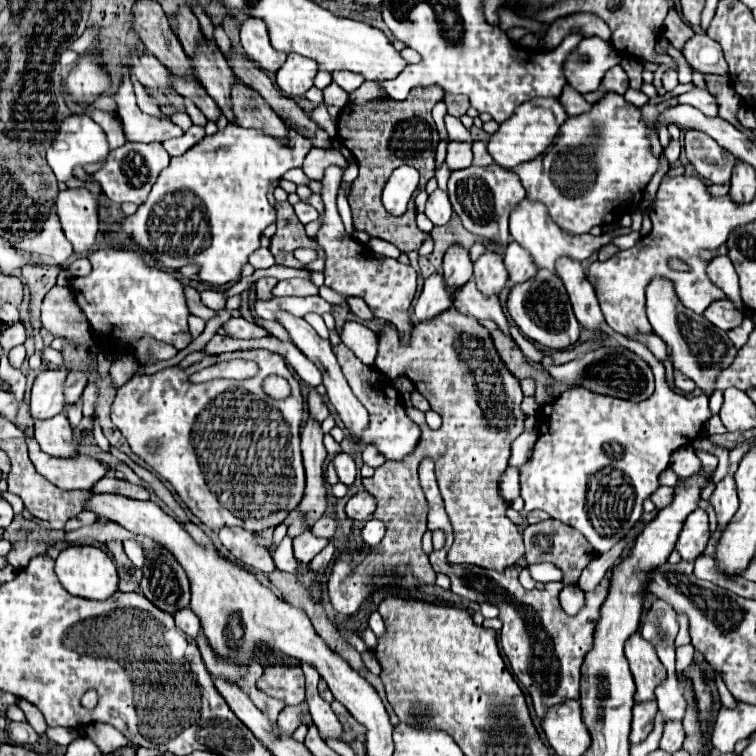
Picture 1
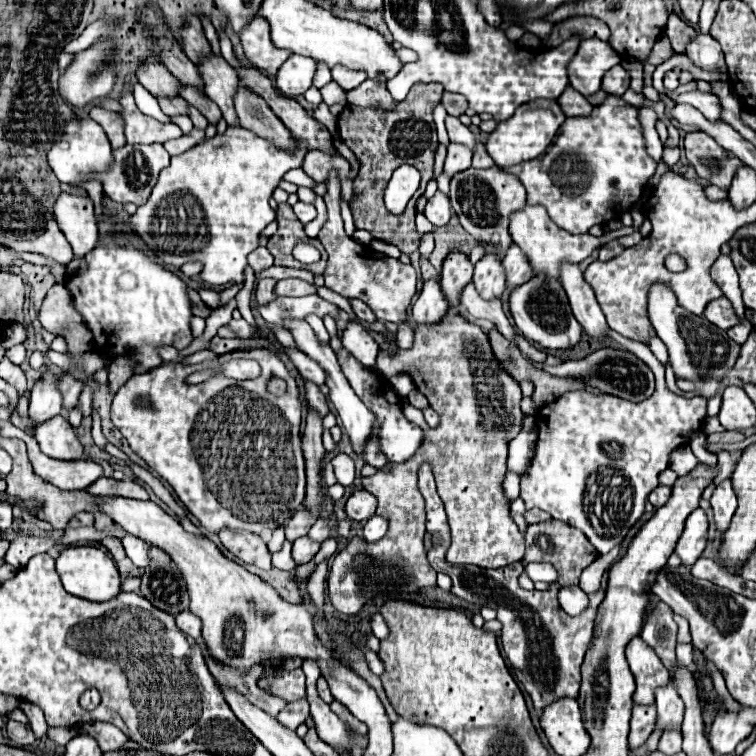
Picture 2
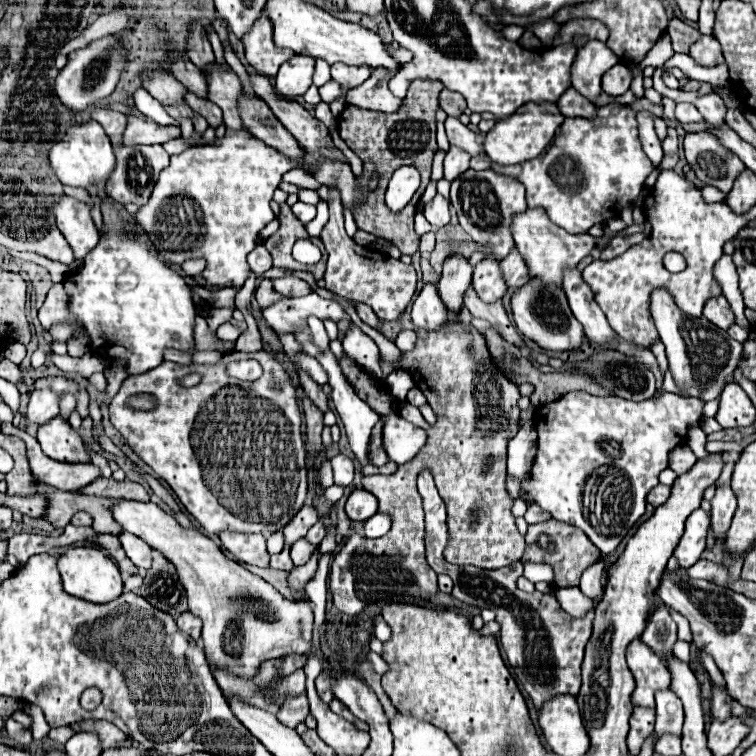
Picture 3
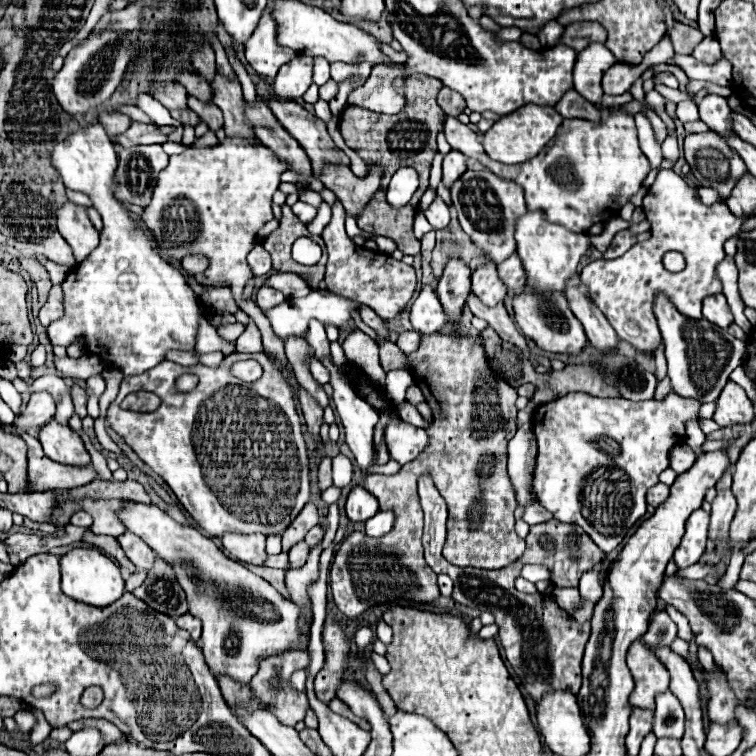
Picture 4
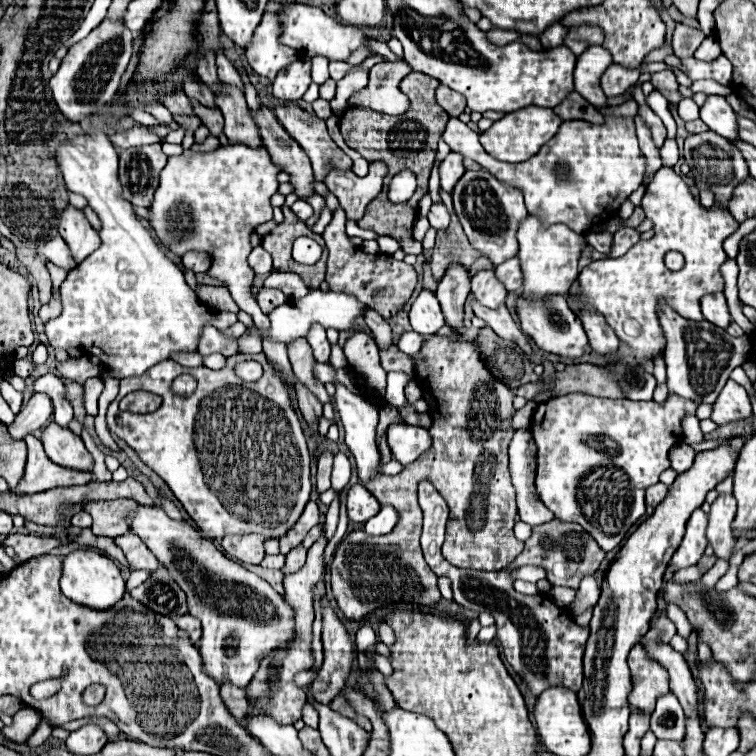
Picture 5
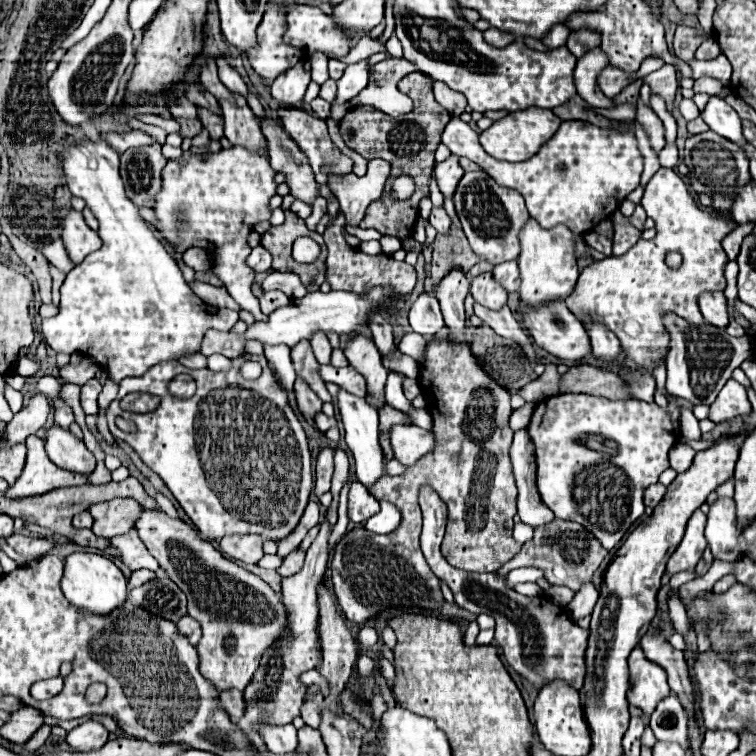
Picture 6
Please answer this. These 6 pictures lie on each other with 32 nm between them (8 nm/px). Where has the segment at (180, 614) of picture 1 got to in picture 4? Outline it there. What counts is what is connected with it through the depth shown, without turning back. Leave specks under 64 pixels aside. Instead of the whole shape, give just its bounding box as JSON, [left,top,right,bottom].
[176,614,202,642]

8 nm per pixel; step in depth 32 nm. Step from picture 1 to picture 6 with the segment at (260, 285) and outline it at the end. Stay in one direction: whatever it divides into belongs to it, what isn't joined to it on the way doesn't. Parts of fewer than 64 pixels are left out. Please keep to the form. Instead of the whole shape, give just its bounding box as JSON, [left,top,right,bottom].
[258,290,290,314]

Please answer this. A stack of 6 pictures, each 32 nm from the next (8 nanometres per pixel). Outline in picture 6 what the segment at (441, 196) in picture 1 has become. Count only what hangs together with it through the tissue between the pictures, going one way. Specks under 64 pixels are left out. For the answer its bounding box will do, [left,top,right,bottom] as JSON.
[430,206,450,234]

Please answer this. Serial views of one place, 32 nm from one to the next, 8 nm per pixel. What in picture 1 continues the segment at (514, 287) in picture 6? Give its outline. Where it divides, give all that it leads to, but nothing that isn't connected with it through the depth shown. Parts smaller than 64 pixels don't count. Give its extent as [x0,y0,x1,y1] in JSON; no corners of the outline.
[504,242,536,284]

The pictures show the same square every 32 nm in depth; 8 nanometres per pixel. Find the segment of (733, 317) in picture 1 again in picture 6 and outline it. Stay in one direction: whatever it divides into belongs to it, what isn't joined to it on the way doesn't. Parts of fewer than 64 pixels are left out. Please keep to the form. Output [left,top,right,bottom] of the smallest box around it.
[698,292,730,328]

